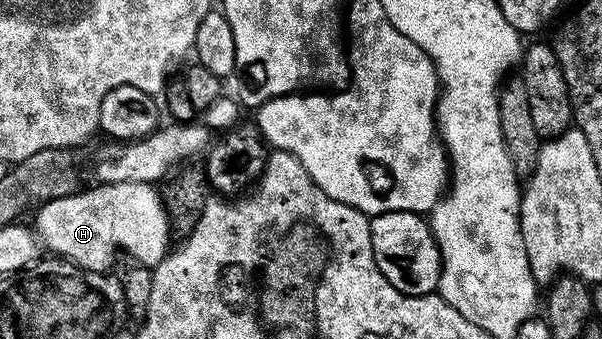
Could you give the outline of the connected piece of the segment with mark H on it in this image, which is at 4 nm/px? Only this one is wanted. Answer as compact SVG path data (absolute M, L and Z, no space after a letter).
M125 181L111 185L98 183L95 186L95 189L86 189L83 193L75 191L66 197L50 197L39 204L43 205L39 207L32 225L41 244L45 248L47 245L51 254L73 261L75 265L97 273L107 272L111 268L109 265L113 263L114 256L121 249L126 253L131 253L137 264L153 267L161 263L172 248L170 217L166 214L161 192L148 181L144 183Z

